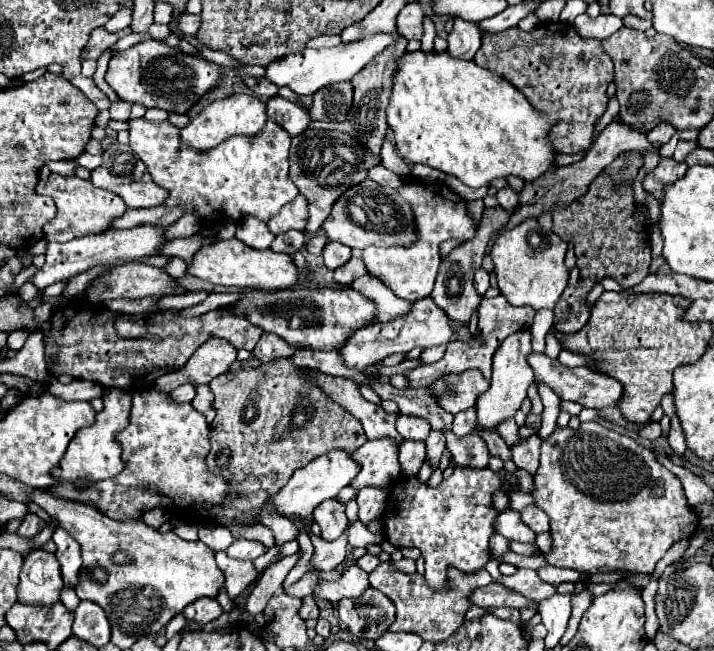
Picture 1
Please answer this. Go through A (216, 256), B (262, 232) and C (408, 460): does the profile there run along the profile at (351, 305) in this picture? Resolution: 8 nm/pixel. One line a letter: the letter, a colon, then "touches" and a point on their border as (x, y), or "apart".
A: touches (265, 290)
B: apart
C: apart

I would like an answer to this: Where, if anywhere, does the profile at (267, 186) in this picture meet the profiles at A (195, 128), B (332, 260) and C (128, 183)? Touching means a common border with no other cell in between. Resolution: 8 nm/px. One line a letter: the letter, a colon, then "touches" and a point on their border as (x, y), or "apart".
A: touches (223, 140)
B: apart
C: touches (149, 172)

